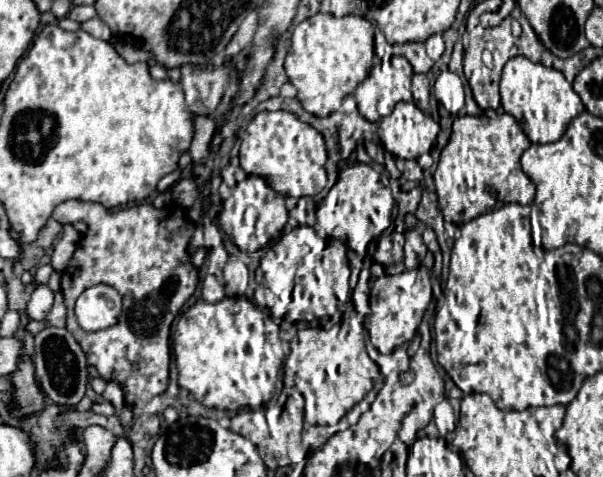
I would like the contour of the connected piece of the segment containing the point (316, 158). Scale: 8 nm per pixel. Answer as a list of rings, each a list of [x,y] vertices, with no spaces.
[[[290,111],[258,113],[240,145],[240,167],[248,175],[264,177],[264,181],[284,197],[316,195],[326,187],[326,145],[324,137],[308,123],[302,123]]]

